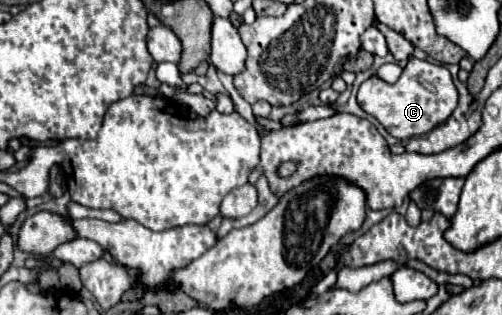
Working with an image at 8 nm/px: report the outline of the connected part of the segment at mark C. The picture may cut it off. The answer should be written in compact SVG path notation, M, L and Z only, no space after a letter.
M409 58L409 64L395 84L381 80L377 74L365 80L359 88L357 102L365 112L375 116L391 136L409 140L433 130L437 124L451 116L457 106L457 90L449 70L443 64Z

